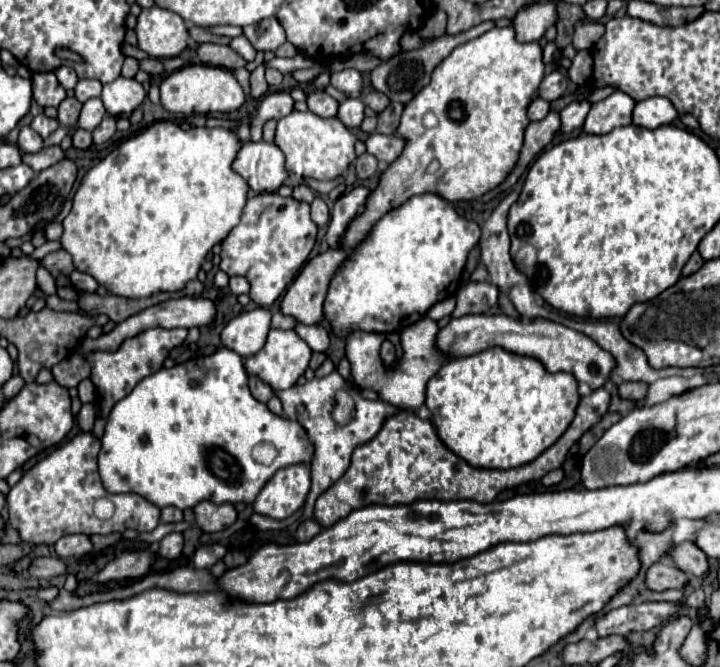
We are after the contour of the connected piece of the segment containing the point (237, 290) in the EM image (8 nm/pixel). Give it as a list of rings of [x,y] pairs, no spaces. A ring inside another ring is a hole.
[[[235,276],[235,278],[229,280],[229,290],[231,290],[235,296],[247,294],[247,292],[249,292],[249,282],[247,282],[245,278],[241,278],[241,276]]]

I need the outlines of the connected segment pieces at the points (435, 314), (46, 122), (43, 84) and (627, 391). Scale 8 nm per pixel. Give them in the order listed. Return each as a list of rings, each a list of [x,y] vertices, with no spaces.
[[[455,296],[445,298],[445,300],[437,302],[437,304],[433,304],[433,308],[429,308],[427,316],[429,316],[431,320],[441,320],[443,316],[451,316],[453,308],[455,308]]]
[[[41,114],[41,116],[35,116],[35,118],[33,118],[31,128],[33,128],[35,132],[39,132],[43,138],[47,138],[49,134],[53,134],[53,132],[59,128],[59,122],[57,122],[55,118],[47,118],[45,114]]]
[[[53,72],[33,74],[33,98],[39,106],[59,106],[65,100],[65,88]]]
[[[623,382],[617,386],[617,394],[619,398],[623,400],[643,400],[645,394],[647,394],[647,384],[629,384],[629,382]]]

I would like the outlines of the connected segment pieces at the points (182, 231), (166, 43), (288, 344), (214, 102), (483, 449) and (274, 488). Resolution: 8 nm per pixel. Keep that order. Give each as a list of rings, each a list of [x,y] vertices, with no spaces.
[[[155,122],[149,125],[142,132],[125,138],[121,143],[111,152],[107,154],[97,166],[93,166],[81,180],[79,190],[73,196],[73,210],[71,214],[63,220],[63,236],[61,236],[61,244],[63,248],[73,256],[73,262],[77,266],[79,272],[87,272],[91,274],[101,286],[105,286],[111,294],[117,296],[125,296],[125,298],[141,298],[141,296],[151,296],[153,292],[161,292],[161,290],[181,290],[185,286],[185,282],[195,280],[197,272],[203,264],[205,254],[219,244],[233,226],[239,224],[239,216],[241,210],[245,206],[247,200],[247,192],[249,186],[245,184],[245,180],[241,176],[237,176],[231,170],[231,162],[235,160],[239,148],[239,138],[233,130],[225,130],[225,128],[191,128],[191,130],[181,130],[177,124],[173,122]]]
[[[153,6],[137,18],[139,48],[153,58],[173,58],[187,48],[189,32],[181,16],[171,10]]]
[[[271,330],[261,352],[245,360],[245,370],[249,374],[261,376],[261,380],[265,380],[273,390],[285,390],[285,388],[291,388],[303,376],[305,368],[309,366],[311,354],[313,350],[297,336],[295,330]]]
[[[191,64],[173,74],[167,74],[159,88],[161,88],[163,108],[175,114],[185,114],[185,116],[193,116],[193,114],[207,116],[215,112],[229,114],[239,110],[245,102],[245,92],[239,86],[239,82],[231,76],[229,70],[201,66],[201,64]]]
[[[493,346],[493,348],[487,348],[479,354],[473,354],[473,356],[459,356],[459,358],[453,358],[451,362],[443,364],[441,366],[441,372],[437,372],[437,376],[433,376],[429,382],[427,382],[427,408],[435,414],[433,418],[433,424],[437,428],[437,434],[441,436],[443,444],[457,452],[457,456],[461,456],[463,460],[467,460],[471,466],[475,468],[517,468],[521,464],[527,464],[529,460],[535,460],[541,452],[545,452],[545,448],[553,446],[559,438],[561,438],[561,432],[565,432],[565,428],[571,424],[573,420],[573,412],[577,410],[577,404],[579,404],[581,396],[577,392],[577,380],[573,374],[569,372],[547,372],[545,366],[537,360],[537,358],[531,358],[531,356],[521,356],[521,354],[513,354],[505,348],[499,348],[499,346]]]
[[[305,464],[281,468],[263,486],[263,490],[253,502],[253,508],[257,514],[275,520],[285,520],[303,506],[309,494],[309,486],[311,478],[309,478],[309,468]]]

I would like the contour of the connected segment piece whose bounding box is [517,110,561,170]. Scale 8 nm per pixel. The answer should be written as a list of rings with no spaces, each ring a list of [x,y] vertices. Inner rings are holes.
[[[551,110],[543,120],[539,122],[531,122],[525,130],[525,144],[521,148],[521,156],[517,166],[521,166],[523,170],[535,160],[535,156],[547,146],[551,144],[555,132],[561,128],[561,116],[559,112]]]

